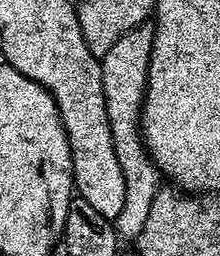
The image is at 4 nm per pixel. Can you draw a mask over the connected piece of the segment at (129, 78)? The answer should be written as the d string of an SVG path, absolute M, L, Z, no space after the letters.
M151 20L143 21L138 27L134 27L122 35L122 39L118 39L118 43L114 43L114 47L110 47L110 51L106 51L106 55L100 58L100 70L102 71L102 91L104 92L104 98L106 99L106 119L108 120L108 126L110 127L110 139L114 139L114 155L118 155L118 167L122 167L122 179L126 183L126 197L122 202L122 211L118 211L116 220L114 222L116 226L116 236L121 239L135 239L137 235L143 231L146 227L146 219L150 215L150 207L154 204L154 195L157 189L162 185L162 174L160 168L152 161L152 156L148 154L148 148L144 146L144 135L140 131L140 112L144 109L144 92L148 86L148 72L150 71L150 51L152 50L152 44L154 43L154 31L156 30L155 24Z

